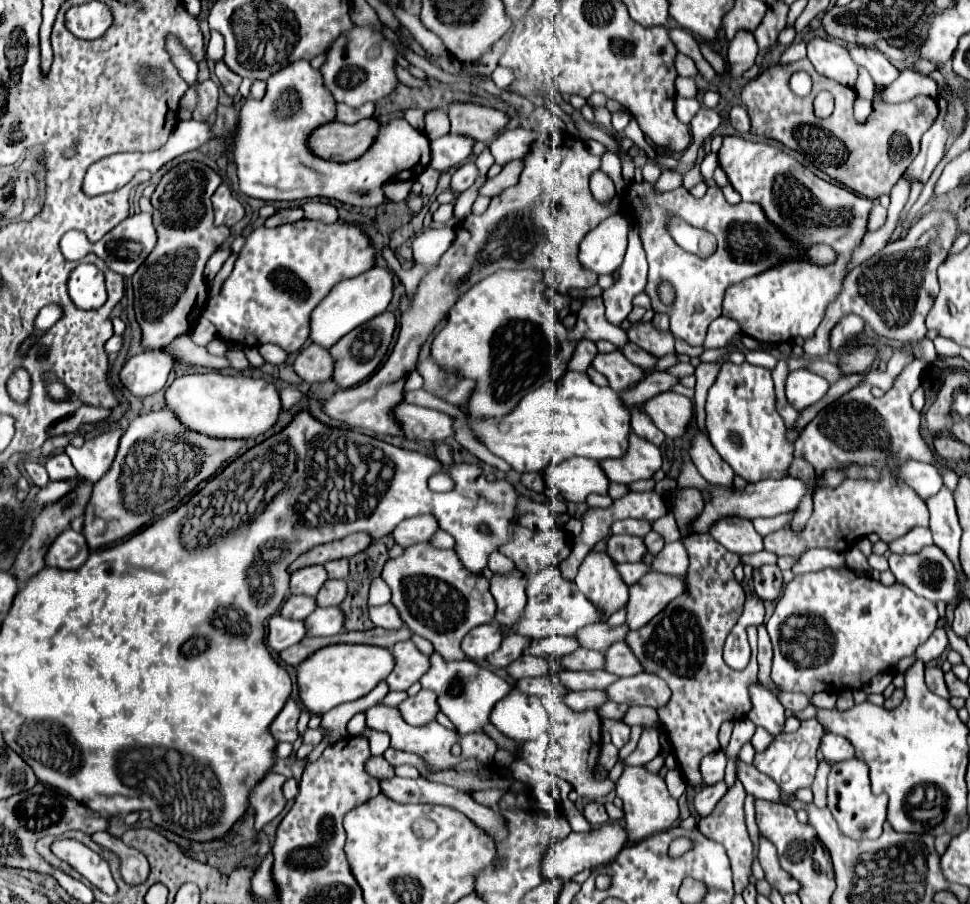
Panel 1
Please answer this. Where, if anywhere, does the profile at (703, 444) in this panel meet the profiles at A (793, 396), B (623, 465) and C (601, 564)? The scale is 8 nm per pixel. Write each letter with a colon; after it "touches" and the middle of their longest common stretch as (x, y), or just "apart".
A: apart
B: apart
C: apart

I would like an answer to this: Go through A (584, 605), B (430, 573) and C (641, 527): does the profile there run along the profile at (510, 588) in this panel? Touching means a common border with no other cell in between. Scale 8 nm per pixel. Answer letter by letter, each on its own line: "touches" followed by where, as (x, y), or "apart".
A: touches (523, 609)
B: touches (493, 600)
C: apart

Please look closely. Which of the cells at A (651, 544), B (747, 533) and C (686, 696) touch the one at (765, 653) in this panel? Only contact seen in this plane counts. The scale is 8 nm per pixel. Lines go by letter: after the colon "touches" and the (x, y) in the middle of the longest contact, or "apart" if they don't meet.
A: apart
B: apart
C: touches (757, 653)

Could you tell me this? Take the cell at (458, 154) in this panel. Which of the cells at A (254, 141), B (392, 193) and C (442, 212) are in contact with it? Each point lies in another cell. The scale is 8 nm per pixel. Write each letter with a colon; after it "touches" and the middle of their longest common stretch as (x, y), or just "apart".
A: touches (430, 153)
B: apart
C: apart

